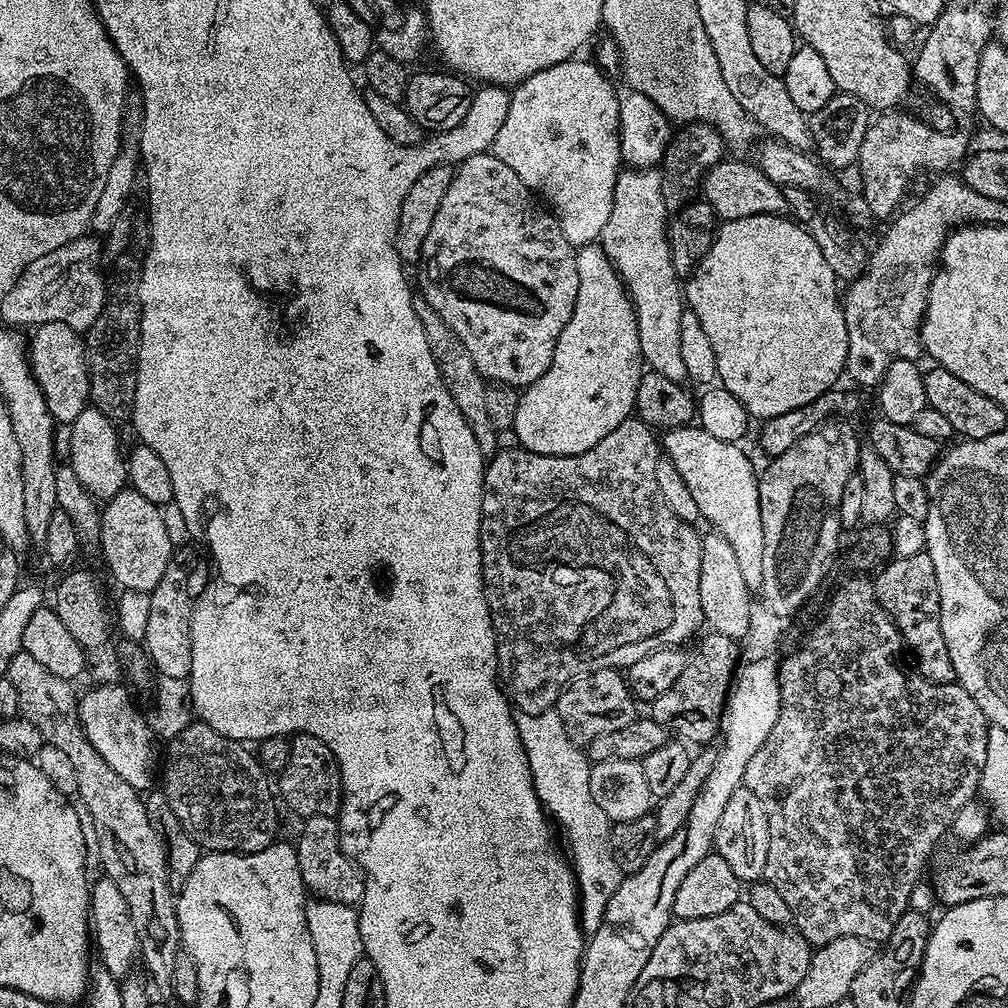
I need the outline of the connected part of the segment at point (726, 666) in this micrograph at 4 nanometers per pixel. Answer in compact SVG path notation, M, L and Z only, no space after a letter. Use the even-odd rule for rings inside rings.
M709 631L708 636L699 637L700 645L688 657L686 670L678 674L678 682L666 690L658 699L651 701L651 719L664 725L669 733L676 732L685 741L693 740L696 746L704 746L712 736L712 731L717 731L718 721L722 716L724 702L728 698L730 685L734 679L734 673L738 667L736 660L737 641L726 638L726 634L718 634ZM688 739L688 740L687 740Z

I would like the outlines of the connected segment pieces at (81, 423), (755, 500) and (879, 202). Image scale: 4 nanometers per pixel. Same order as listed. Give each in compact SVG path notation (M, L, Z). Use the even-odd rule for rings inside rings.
M91 406L84 408L70 425L72 437L68 440L68 452L72 455L72 469L74 474L78 474L78 482L82 482L85 490L100 502L107 502L128 484L128 465L125 453L120 453L120 436L116 428L113 420Z
M699 426L670 428L663 433L662 448L666 458L674 462L678 474L682 474L682 482L694 497L701 517L709 520L711 527L730 542L734 555L738 558L742 575L746 578L746 586L753 590L762 585L762 510L760 509L760 482L758 468L740 449L739 443L722 442L722 438L714 438L714 434L706 434Z
M904 110L881 111L877 115L880 117L877 120L875 117L869 123L866 138L862 138L858 161L861 188L859 191L877 221L887 221L904 204L904 191L919 172L947 173L955 169L952 167L956 163L957 167L970 152L967 138L956 132L957 130L937 130L921 117L920 121L918 117L900 111Z

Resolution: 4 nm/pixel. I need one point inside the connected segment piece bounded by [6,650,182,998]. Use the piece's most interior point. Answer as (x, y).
(132, 854)

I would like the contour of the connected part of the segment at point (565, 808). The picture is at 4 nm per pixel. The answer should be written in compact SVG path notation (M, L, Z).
M554 710L538 714L519 713L516 729L526 750L534 790L549 817L559 827L560 824L564 827L564 836L568 839L567 855L578 889L580 927L588 934L597 932L602 926L608 899L614 890L618 890L622 873L618 862L614 862L610 846L613 821L602 814L602 806L598 806L598 802L594 802L594 794L590 794L592 764L585 749L568 737L562 718L558 718Z

